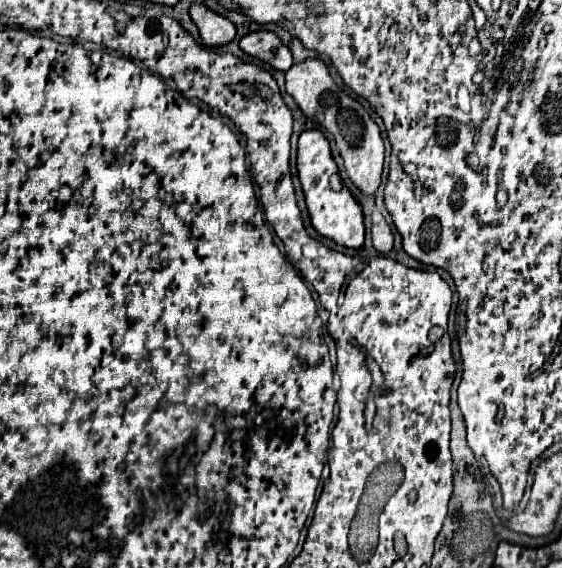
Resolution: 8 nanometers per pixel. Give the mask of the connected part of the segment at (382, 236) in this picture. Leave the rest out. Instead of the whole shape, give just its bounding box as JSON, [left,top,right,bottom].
[371,222,393,254]

